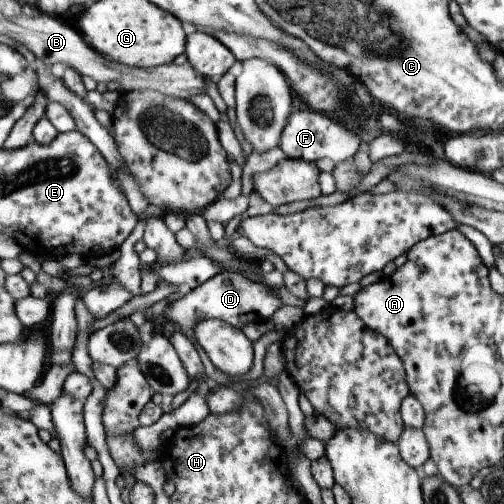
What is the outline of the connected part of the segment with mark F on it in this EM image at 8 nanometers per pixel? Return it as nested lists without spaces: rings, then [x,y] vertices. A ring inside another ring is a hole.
[[[306,108],[305,110],[293,111],[287,126],[285,126],[279,148],[289,159],[311,161],[313,163],[315,160],[325,158],[338,163],[351,160],[355,156],[359,144],[361,144],[359,135],[330,120],[328,115],[313,112],[313,110]]]

